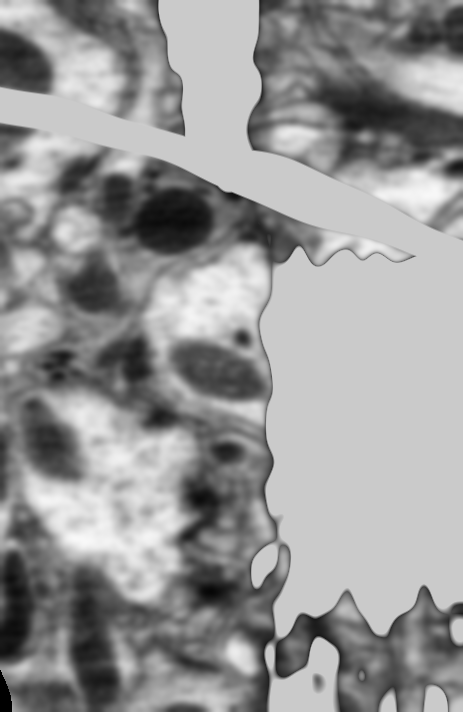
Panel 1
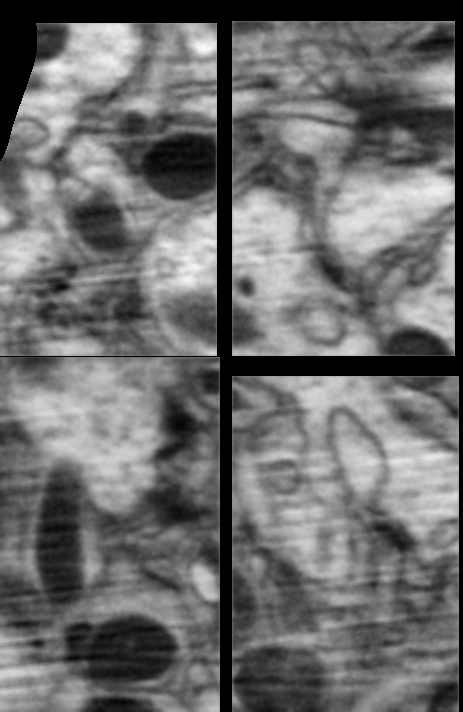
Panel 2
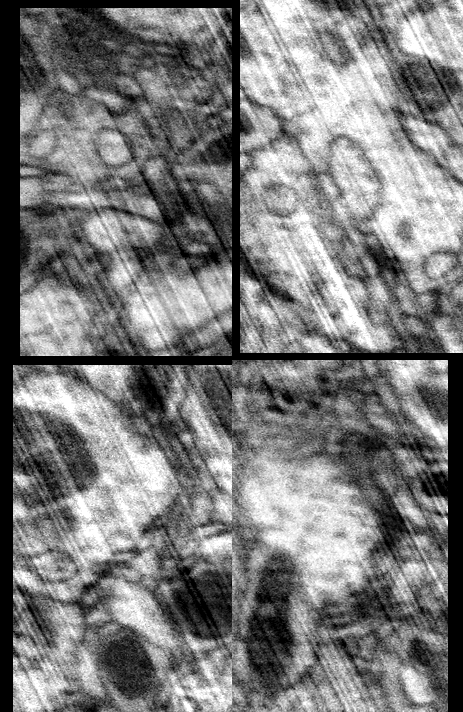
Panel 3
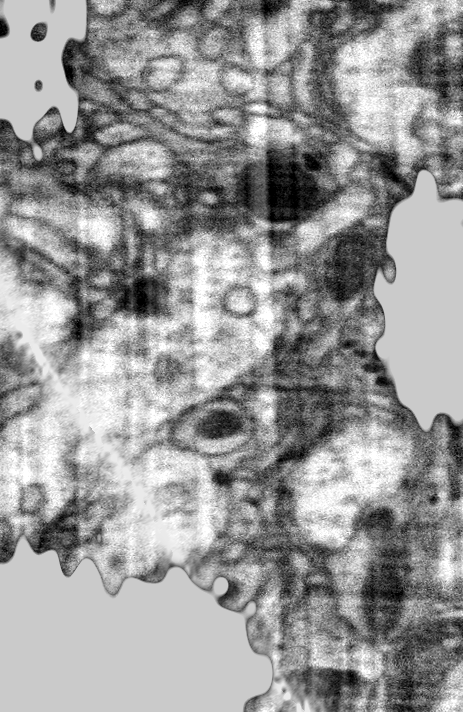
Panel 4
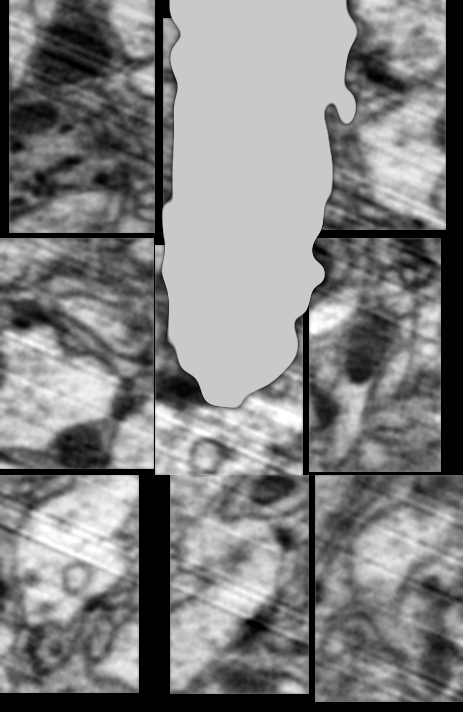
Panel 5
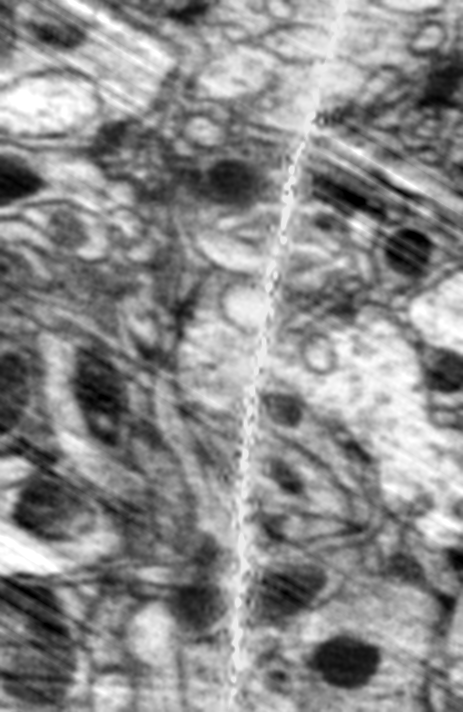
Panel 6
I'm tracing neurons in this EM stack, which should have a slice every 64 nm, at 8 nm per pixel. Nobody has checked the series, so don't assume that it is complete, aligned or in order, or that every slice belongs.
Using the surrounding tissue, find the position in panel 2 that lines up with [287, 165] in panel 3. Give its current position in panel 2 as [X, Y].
[288, 442]

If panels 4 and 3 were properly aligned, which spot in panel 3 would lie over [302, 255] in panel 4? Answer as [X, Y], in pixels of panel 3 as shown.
[180, 669]

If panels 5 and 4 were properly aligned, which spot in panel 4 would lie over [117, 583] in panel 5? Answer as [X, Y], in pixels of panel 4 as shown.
[74, 503]

